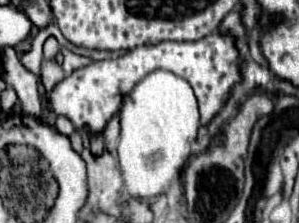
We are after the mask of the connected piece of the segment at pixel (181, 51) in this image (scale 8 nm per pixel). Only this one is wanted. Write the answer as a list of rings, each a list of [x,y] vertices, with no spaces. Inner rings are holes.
[[[211,33],[199,41],[189,43],[157,43],[157,45],[145,45],[135,47],[127,55],[107,61],[93,61],[87,67],[81,67],[73,71],[69,77],[65,77],[53,91],[47,95],[51,109],[57,115],[65,115],[71,119],[71,123],[81,129],[83,125],[89,127],[91,133],[101,133],[109,119],[119,111],[123,105],[123,99],[129,95],[129,91],[151,71],[155,69],[167,69],[183,79],[189,81],[189,85],[195,91],[199,111],[201,111],[201,123],[207,125],[211,117],[223,107],[223,103],[229,97],[231,87],[241,79],[239,67],[237,67],[239,53],[233,45],[233,39],[221,33]]]

